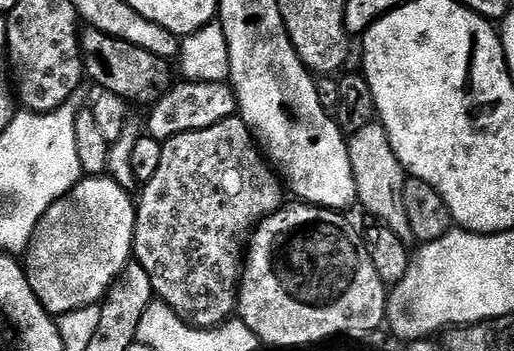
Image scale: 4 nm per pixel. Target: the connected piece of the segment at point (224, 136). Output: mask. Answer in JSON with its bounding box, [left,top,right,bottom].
[133,116,286,329]

